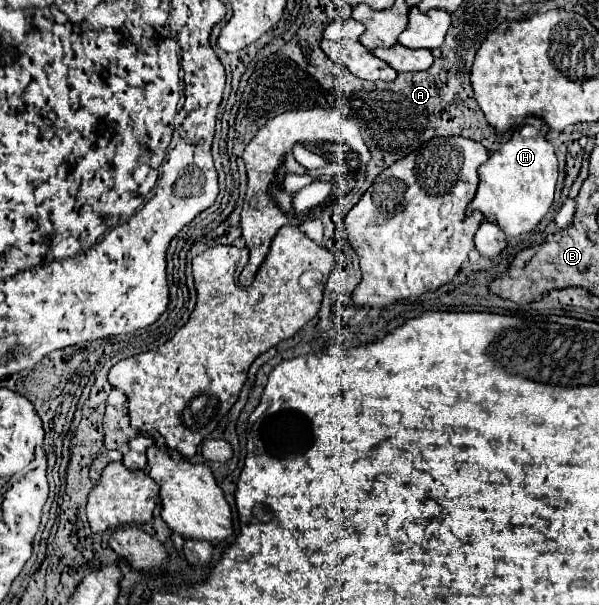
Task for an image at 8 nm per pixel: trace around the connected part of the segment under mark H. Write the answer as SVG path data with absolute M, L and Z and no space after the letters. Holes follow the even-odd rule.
M524 124L510 136L506 144L500 146L500 150L490 154L488 162L478 168L478 176L480 184L476 196L468 204L466 212L470 214L474 210L480 210L484 214L486 220L480 224L474 242L480 256L494 258L506 248L506 234L520 236L532 232L550 210L558 180L558 160L554 154L554 146L542 136L536 126ZM494 222L500 226L496 226Z

